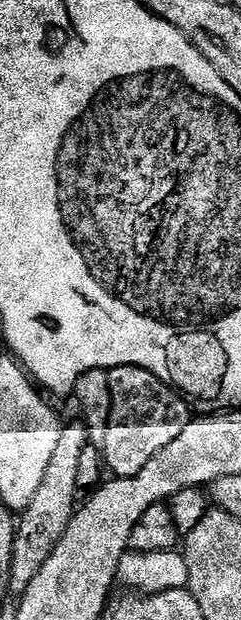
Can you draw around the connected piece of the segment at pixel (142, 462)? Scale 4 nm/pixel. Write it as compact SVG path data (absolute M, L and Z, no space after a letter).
M115 367L109 371L111 377L111 417L105 430L103 444L104 464L113 470L112 474L118 479L135 477L149 461L159 453L159 449L167 449L183 429L191 422L191 408L172 387L168 387L155 373L142 367Z

